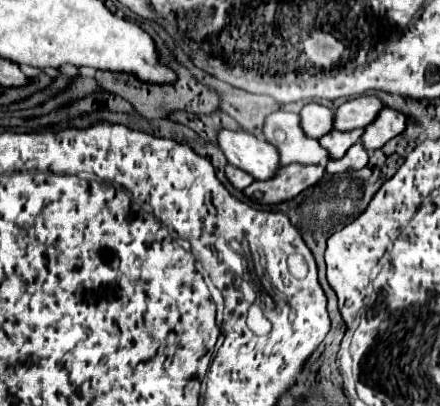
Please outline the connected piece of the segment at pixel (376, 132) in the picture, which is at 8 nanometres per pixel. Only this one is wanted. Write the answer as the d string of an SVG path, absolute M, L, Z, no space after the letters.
M385 107L377 115L377 119L369 127L365 127L365 135L363 135L365 149L367 151L381 149L389 139L393 139L395 135L401 135L401 131L405 131L405 123L407 123L407 117L401 111Z

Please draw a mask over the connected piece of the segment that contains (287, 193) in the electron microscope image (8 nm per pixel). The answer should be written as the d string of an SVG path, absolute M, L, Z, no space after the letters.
M289 165L281 167L275 179L253 181L243 193L259 205L277 205L297 197L307 187L315 185L325 173L323 165Z

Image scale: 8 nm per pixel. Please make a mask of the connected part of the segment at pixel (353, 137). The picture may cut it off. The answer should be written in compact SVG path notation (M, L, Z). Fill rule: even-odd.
M333 129L325 137L321 137L319 143L321 143L323 149L327 149L331 153L331 159L341 159L349 151L349 147L357 143L357 139L361 135L363 135L361 129L353 129L353 131L337 131L337 129Z

